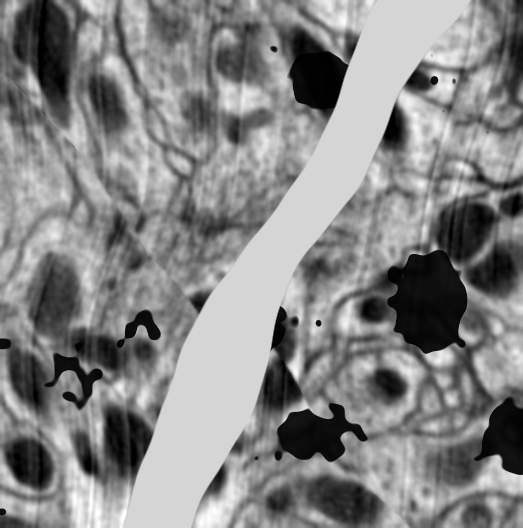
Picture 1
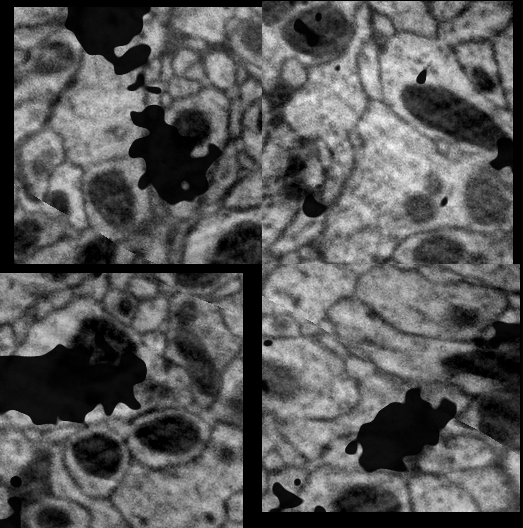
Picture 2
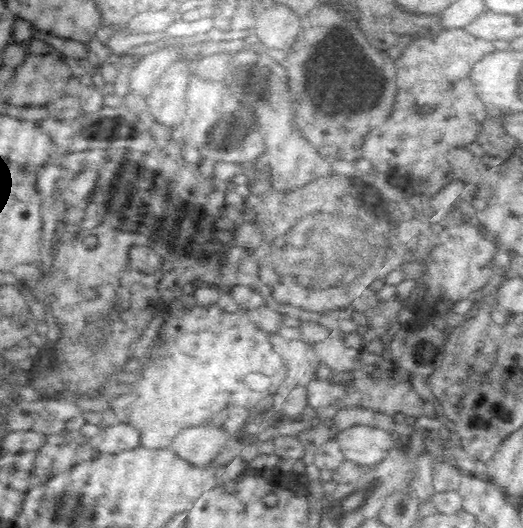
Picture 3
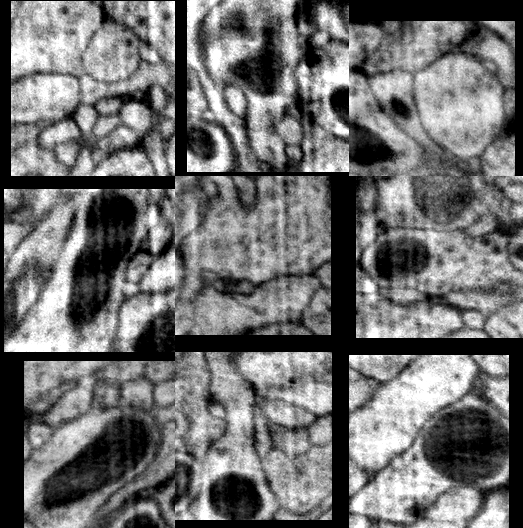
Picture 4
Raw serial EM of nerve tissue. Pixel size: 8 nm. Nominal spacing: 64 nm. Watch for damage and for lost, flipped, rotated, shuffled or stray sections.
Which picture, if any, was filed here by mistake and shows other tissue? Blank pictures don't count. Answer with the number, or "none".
3

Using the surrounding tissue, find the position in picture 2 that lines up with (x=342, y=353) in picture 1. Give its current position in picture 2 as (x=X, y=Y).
(x=229, y=161)

